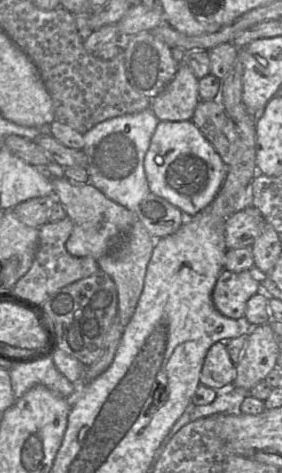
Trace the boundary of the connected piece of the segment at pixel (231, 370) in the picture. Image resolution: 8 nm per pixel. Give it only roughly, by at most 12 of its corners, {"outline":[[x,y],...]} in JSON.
{"outline":[[226,342],[205,356],[200,384],[223,391],[233,386],[236,365]]}

